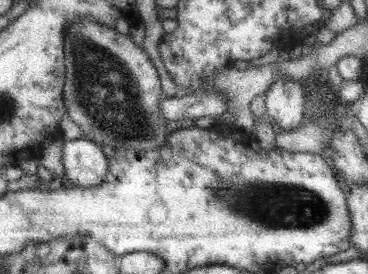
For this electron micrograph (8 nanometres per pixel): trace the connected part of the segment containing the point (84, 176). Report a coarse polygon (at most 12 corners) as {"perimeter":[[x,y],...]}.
{"perimeter":[[89,138],[64,143],[65,177],[99,186],[108,159]]}

